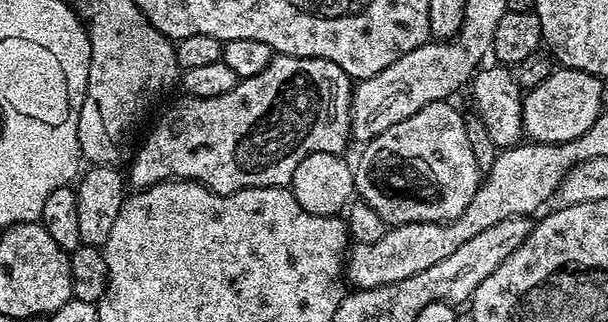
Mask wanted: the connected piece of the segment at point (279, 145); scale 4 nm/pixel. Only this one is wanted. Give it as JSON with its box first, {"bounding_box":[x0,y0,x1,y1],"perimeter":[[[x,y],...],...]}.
{"bounding_box":[128,55,352,196],"perimeter":[[[274,55],[268,62],[268,66],[264,66],[264,70],[260,70],[260,74],[256,74],[247,80],[239,80],[238,85],[232,90],[228,90],[228,94],[220,94],[220,98],[208,98],[207,100],[191,99],[190,104],[174,104],[158,121],[154,124],[154,129],[146,136],[146,141],[142,145],[137,145],[136,151],[133,153],[130,164],[130,176],[128,172],[128,184],[131,189],[151,188],[153,184],[159,184],[162,180],[197,180],[198,183],[210,188],[214,192],[227,196],[233,192],[239,192],[245,188],[281,188],[289,185],[296,171],[296,166],[303,162],[310,154],[316,154],[318,151],[328,151],[334,153],[345,153],[346,143],[351,143],[350,134],[350,97],[352,95],[352,81],[348,74],[344,74],[344,70],[340,70],[340,66],[336,66],[336,62],[328,62],[324,58],[300,58],[299,56],[280,56]]]}

